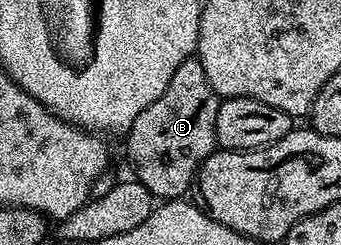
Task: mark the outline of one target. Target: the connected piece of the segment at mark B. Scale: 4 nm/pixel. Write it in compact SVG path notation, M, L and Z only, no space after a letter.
M191 58L185 60L180 66L176 66L176 70L172 74L170 84L164 90L164 94L160 94L160 98L156 98L156 102L152 102L144 110L140 110L140 114L136 114L136 118L130 123L126 136L126 152L130 155L130 164L134 167L133 175L146 187L148 191L156 198L161 198L163 201L176 200L187 195L186 191L191 191L192 185L195 183L198 168L201 164L210 157L211 152L215 151L216 141L214 139L214 123L216 122L216 114L220 97L216 90L212 90L212 82L208 82L208 74L204 72L204 66L198 59Z

